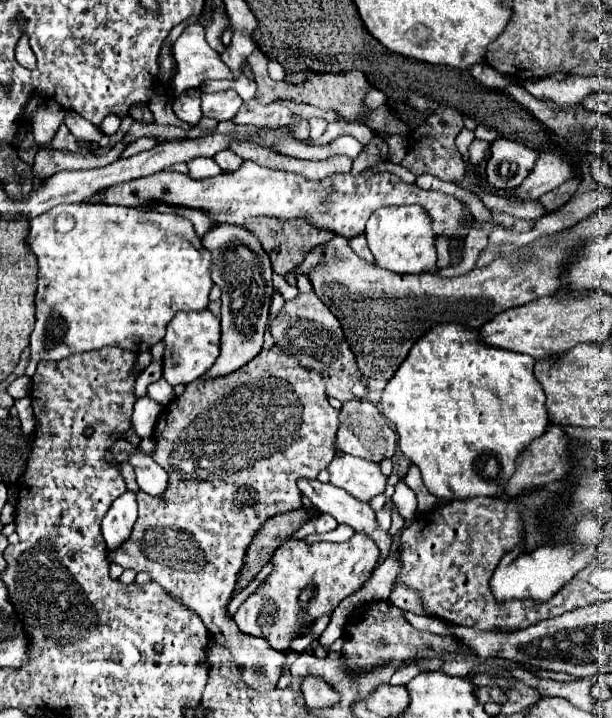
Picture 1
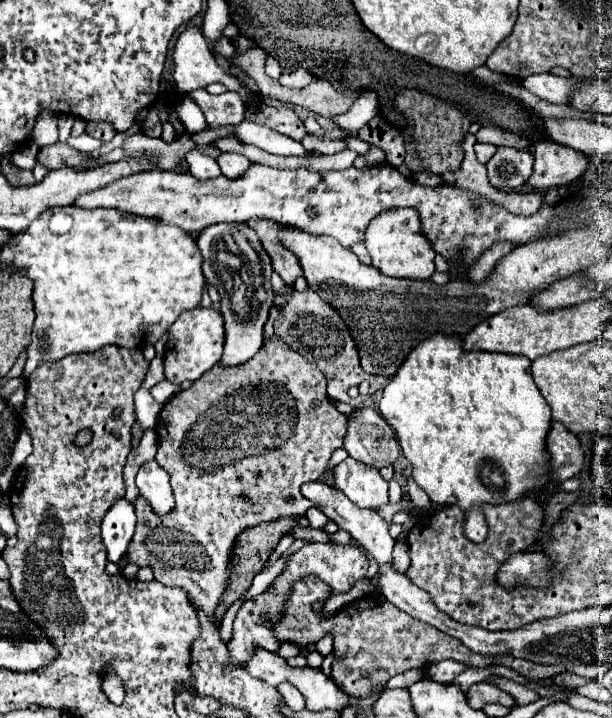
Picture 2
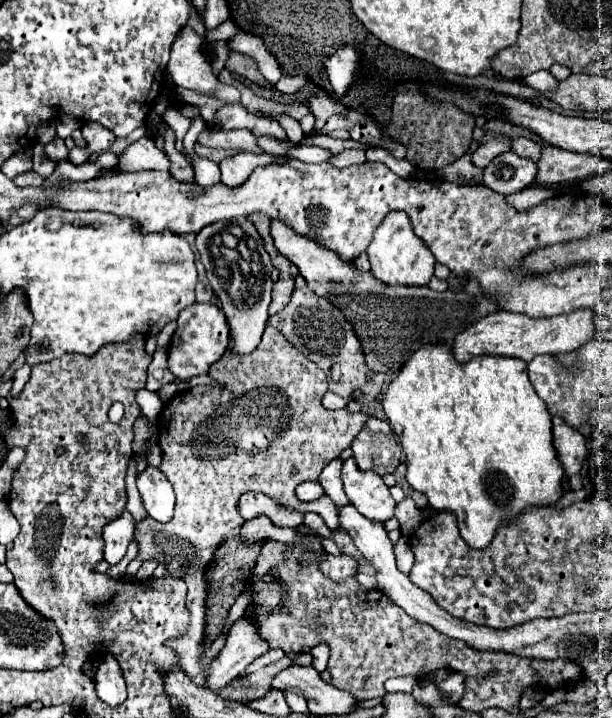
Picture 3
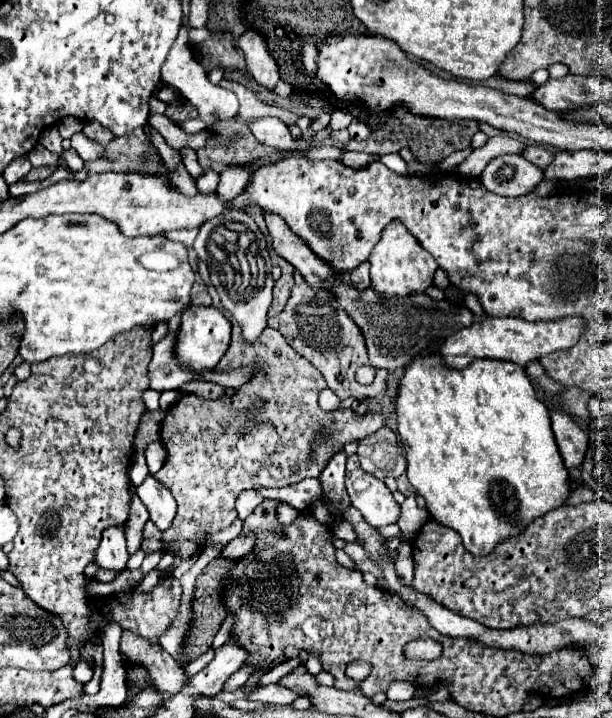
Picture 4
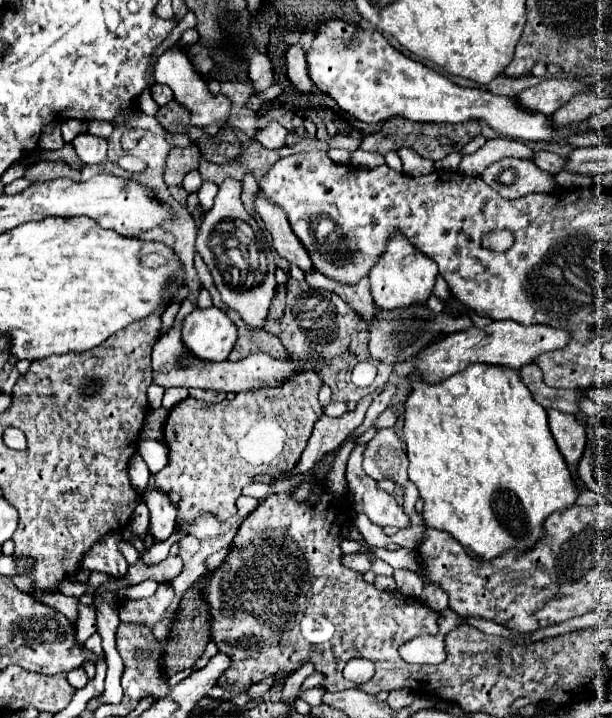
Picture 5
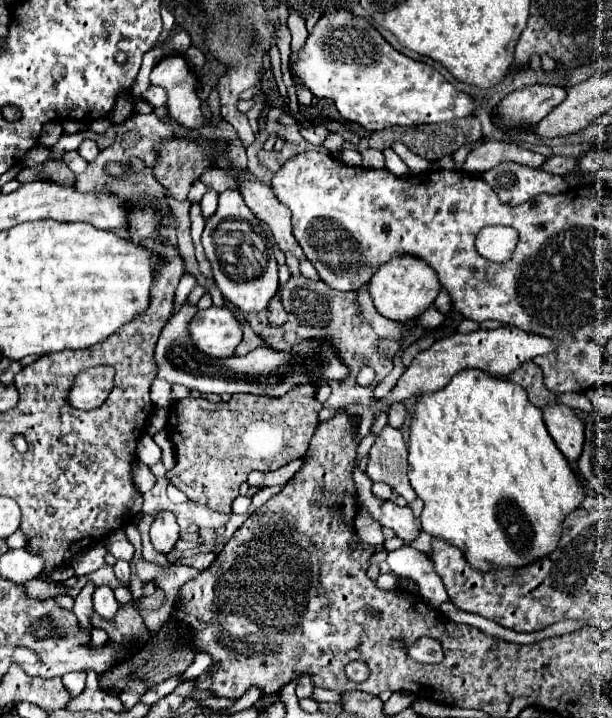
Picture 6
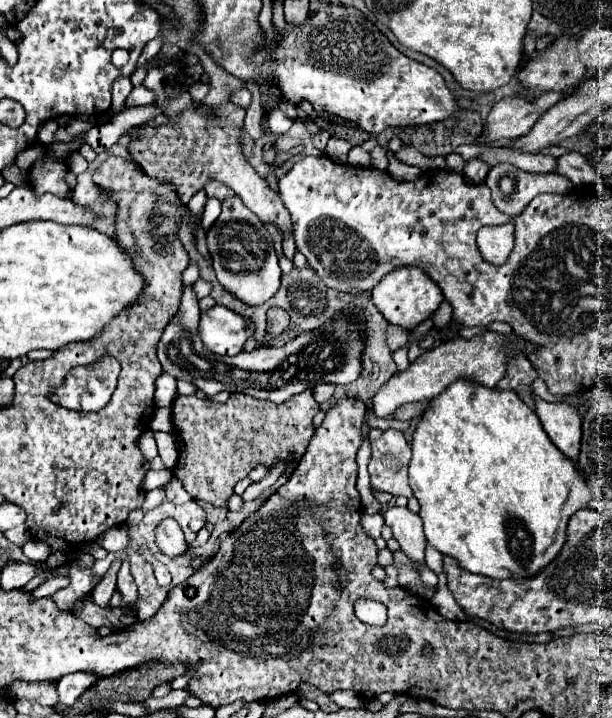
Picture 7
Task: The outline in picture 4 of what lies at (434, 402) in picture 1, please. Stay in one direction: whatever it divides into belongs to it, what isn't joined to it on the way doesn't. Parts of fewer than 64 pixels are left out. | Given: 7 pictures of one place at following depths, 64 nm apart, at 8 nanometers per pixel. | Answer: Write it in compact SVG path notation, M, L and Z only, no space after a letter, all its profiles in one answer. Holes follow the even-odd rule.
M428 356L428 358L416 358L412 362L410 368L406 368L402 380L400 380L400 388L398 388L398 396L396 396L396 412L398 412L398 438L406 448L406 460L408 460L408 480L410 484L416 488L416 492L420 496L424 496L426 500L426 510L430 512L432 520L452 528L460 534L462 544L468 552L472 552L474 556L488 556L492 554L494 546L508 540L508 538L516 538L520 532L524 532L524 528L528 528L528 524L532 524L532 520L544 516L546 512L562 506L566 502L566 498L570 496L570 482L568 482L568 470L562 462L562 456L558 452L558 446L554 442L554 434L550 430L550 414L548 408L544 406L544 402L538 400L526 370L520 368L518 364L512 362L502 362L502 360L474 360L468 368L464 370L448 370L444 364L440 364L438 356Z

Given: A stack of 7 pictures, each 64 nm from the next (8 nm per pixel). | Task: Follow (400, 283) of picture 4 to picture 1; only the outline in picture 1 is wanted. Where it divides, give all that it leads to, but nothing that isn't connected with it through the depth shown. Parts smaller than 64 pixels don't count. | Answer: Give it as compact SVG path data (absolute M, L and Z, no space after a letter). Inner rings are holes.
M388 206L376 210L366 224L368 248L374 254L376 266L396 274L434 272L436 246L432 236L432 220L422 206Z

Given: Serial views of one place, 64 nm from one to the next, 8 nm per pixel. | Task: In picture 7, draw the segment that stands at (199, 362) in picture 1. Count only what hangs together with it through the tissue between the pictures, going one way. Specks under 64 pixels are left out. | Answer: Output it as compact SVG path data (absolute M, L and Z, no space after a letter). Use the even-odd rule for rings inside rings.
M214 306L202 312L200 338L208 350L222 356L236 356L242 352L248 338L256 332L250 318L232 312L226 306Z

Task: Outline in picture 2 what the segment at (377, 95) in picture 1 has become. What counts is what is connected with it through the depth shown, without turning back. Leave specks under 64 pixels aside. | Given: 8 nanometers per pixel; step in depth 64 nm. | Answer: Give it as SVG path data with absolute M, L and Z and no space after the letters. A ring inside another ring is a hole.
M362 92L352 108L344 114L338 114L332 118L332 122L336 126L340 126L342 130L358 130L362 126L366 126L374 116L378 114L378 100L374 92Z

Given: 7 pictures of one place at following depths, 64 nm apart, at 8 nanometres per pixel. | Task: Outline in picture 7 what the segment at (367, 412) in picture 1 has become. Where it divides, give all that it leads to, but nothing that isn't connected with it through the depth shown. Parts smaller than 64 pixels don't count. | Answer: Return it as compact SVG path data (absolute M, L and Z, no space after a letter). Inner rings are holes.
M392 428L386 430L378 440L372 442L372 456L368 464L370 488L412 498L412 488L408 484L410 458L410 446L402 432Z

